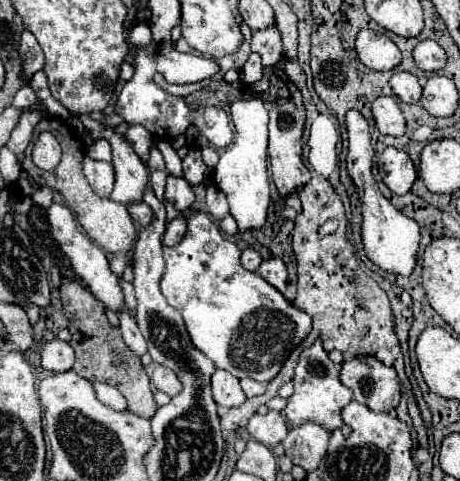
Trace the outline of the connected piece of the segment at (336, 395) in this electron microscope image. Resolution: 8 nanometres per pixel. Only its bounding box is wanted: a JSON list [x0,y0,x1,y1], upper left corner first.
[282,338,352,432]

